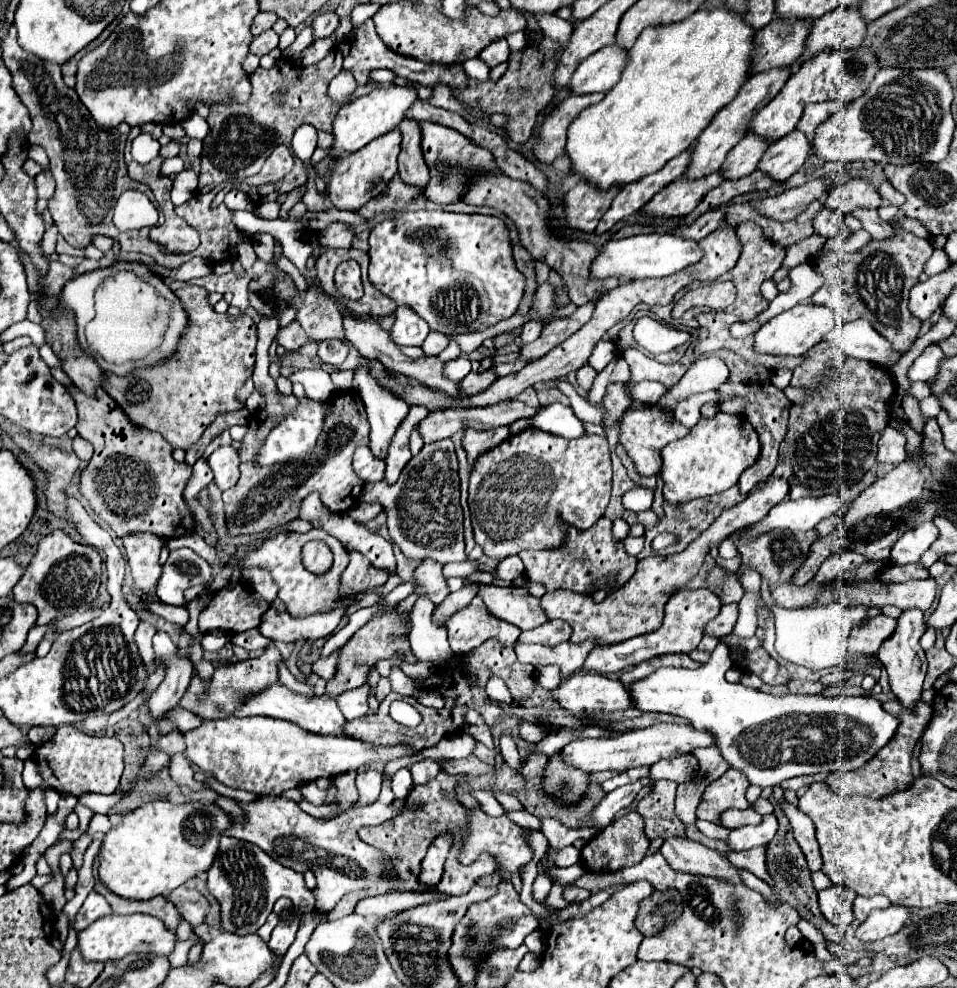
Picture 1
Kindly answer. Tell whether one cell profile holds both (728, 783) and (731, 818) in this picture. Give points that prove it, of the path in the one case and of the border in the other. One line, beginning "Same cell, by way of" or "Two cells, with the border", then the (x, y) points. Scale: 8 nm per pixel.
Two cells, with the border (719, 824), (719, 816), (721, 815), (721, 812), (724, 812), (726, 809), (736, 808), (744, 810), (751, 808)

